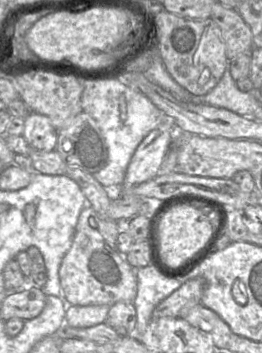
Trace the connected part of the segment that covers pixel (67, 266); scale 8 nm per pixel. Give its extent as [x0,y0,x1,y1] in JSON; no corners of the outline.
[59,204,137,306]

